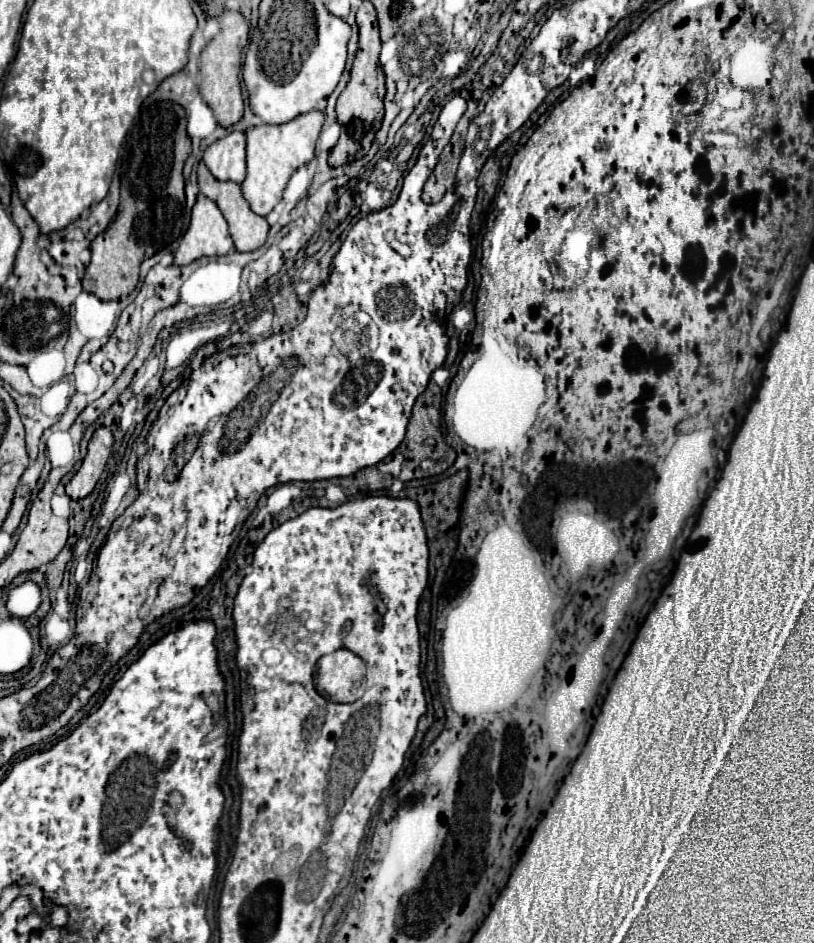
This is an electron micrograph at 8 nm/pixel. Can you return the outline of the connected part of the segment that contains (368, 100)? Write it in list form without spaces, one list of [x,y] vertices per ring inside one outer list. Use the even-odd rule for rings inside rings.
[[[363,1],[357,9],[357,25],[359,25],[359,51],[353,59],[351,67],[351,79],[345,87],[345,91],[337,99],[337,121],[341,125],[341,137],[337,145],[333,147],[329,155],[331,167],[347,165],[355,159],[361,159],[375,139],[375,129],[383,121],[383,95],[385,95],[385,77],[381,73],[379,83],[379,51],[381,51],[381,39],[379,39],[379,27],[377,27],[377,15],[371,5],[371,1]],[[381,87],[381,93],[379,93]]]

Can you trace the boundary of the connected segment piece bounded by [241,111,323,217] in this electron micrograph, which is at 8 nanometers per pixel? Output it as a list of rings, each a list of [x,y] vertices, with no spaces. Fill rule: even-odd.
[[[309,111],[283,125],[259,125],[247,131],[247,177],[241,191],[257,215],[267,215],[281,199],[289,177],[313,159],[315,141],[323,125],[323,113]]]

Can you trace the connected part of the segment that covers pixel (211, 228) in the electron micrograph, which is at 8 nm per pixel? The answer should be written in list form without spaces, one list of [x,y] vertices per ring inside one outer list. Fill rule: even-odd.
[[[205,195],[197,197],[191,225],[175,251],[175,265],[189,265],[201,257],[221,257],[233,251],[233,239],[227,231],[227,221],[215,201]]]

